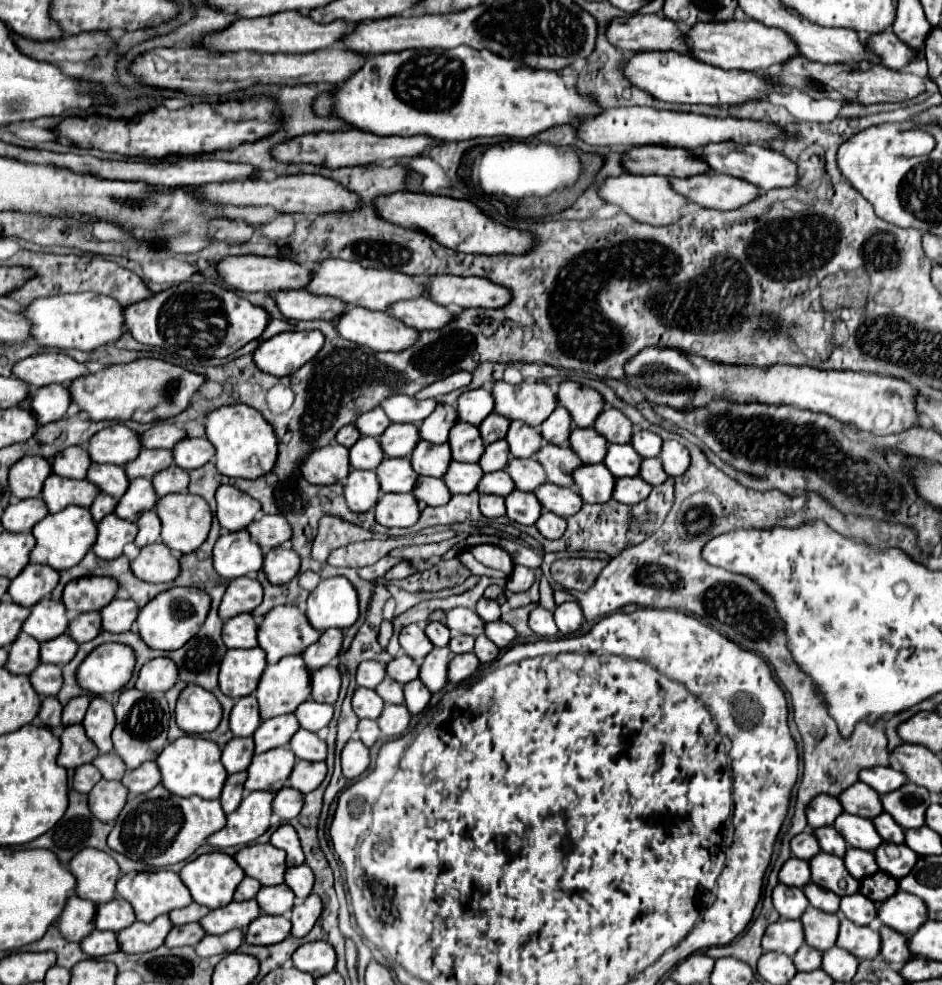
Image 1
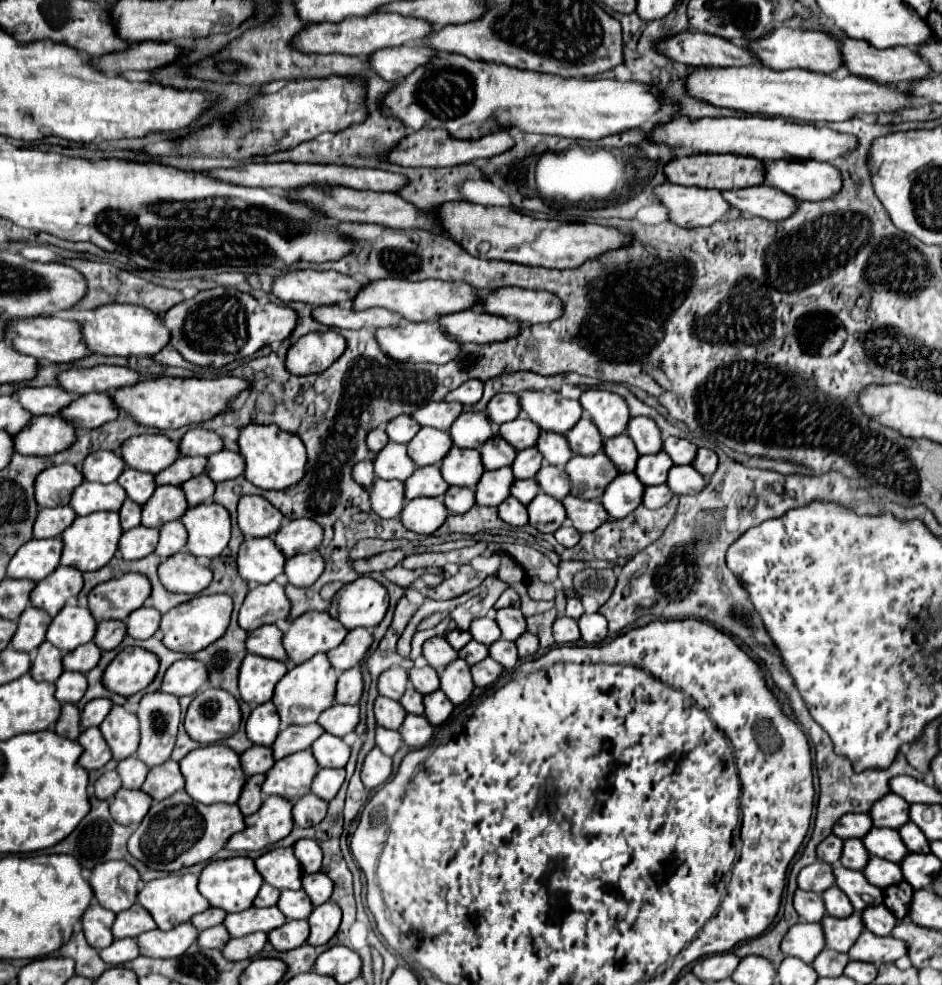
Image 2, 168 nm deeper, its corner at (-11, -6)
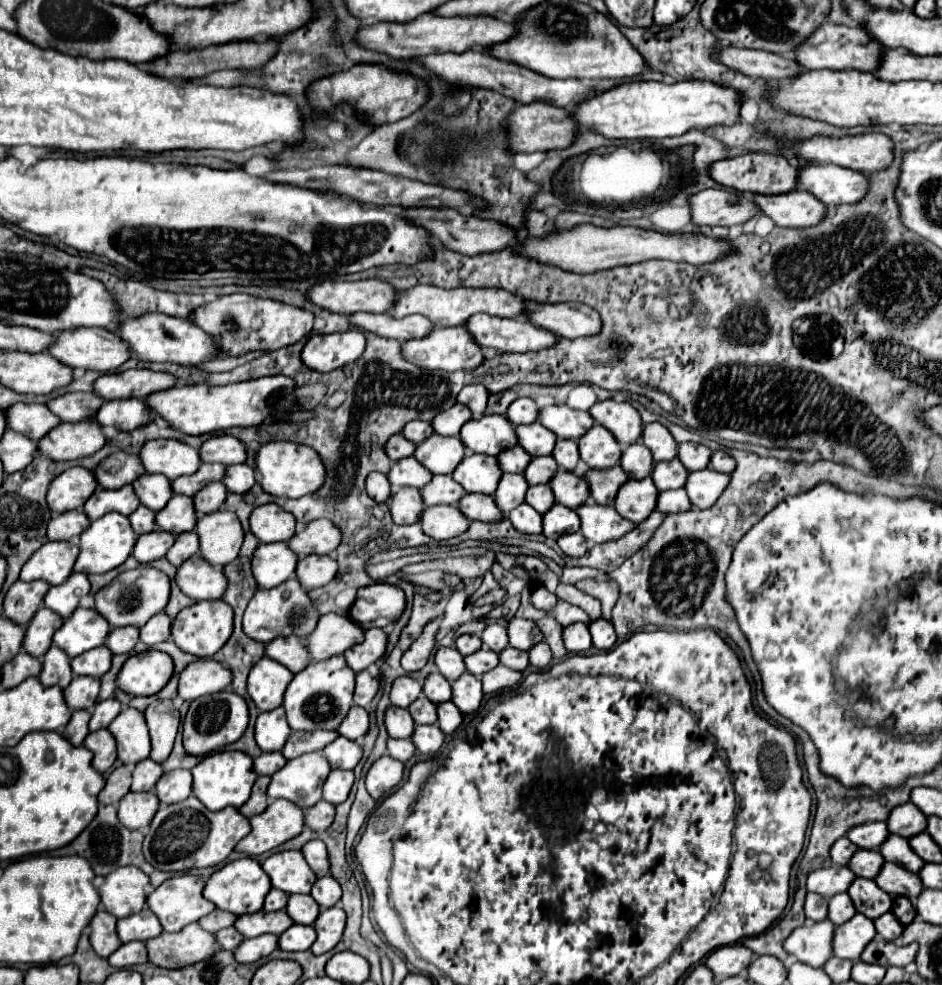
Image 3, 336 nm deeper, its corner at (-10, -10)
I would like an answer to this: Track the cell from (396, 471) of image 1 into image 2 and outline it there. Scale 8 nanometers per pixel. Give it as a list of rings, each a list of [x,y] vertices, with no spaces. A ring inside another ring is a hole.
[[[430,464],[418,468],[406,482],[406,500],[414,500],[420,496],[442,496],[448,490],[448,484],[440,476],[440,466]]]

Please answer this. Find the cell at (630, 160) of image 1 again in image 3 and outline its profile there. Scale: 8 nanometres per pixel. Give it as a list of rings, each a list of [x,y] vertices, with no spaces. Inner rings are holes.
[[[743,154],[737,158],[721,160],[711,166],[711,176],[715,182],[735,188],[741,192],[757,192],[757,194],[783,194],[795,190],[795,180],[799,178],[799,168],[789,164],[789,160],[781,154]]]

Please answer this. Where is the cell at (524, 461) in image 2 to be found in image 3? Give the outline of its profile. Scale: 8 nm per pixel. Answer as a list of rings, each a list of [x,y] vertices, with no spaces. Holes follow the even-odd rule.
[[[537,456],[531,460],[531,464],[525,470],[525,476],[529,480],[529,484],[549,484],[551,476],[555,476],[557,472],[557,464],[553,456]]]

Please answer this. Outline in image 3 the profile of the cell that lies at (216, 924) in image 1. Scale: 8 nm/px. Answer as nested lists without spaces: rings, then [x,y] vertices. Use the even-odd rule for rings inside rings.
[[[259,910],[255,914],[243,914],[237,918],[235,928],[245,936],[245,938],[255,938],[261,934],[283,934],[291,926],[291,918],[287,916],[285,910],[277,912],[265,912]]]

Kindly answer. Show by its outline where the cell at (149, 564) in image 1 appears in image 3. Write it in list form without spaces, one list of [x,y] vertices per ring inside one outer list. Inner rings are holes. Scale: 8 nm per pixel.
[[[199,554],[191,556],[177,570],[175,582],[185,596],[193,600],[219,600],[227,590],[227,576],[221,570],[215,570]]]

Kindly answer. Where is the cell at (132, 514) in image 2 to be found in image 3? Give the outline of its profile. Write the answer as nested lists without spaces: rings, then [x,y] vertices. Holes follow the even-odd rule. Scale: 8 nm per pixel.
[[[139,506],[129,516],[129,520],[131,520],[131,526],[135,528],[135,532],[139,532],[139,534],[147,534],[147,532],[155,530],[155,512],[145,506]]]

